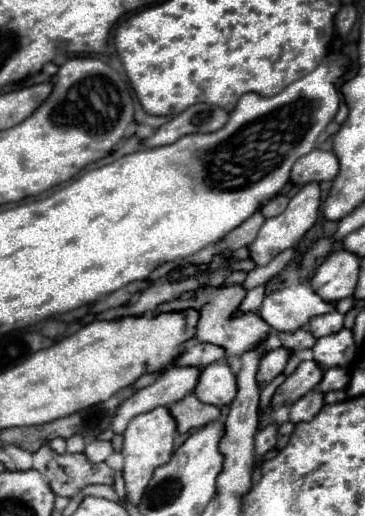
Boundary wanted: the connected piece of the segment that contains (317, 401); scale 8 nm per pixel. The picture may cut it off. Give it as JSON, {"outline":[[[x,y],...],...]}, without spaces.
{"outline":[[[311,390],[311,392],[307,392],[301,400],[297,400],[297,402],[291,406],[291,416],[289,416],[289,420],[291,420],[293,424],[309,422],[321,408],[323,408],[323,394],[317,392],[317,390]]]}

